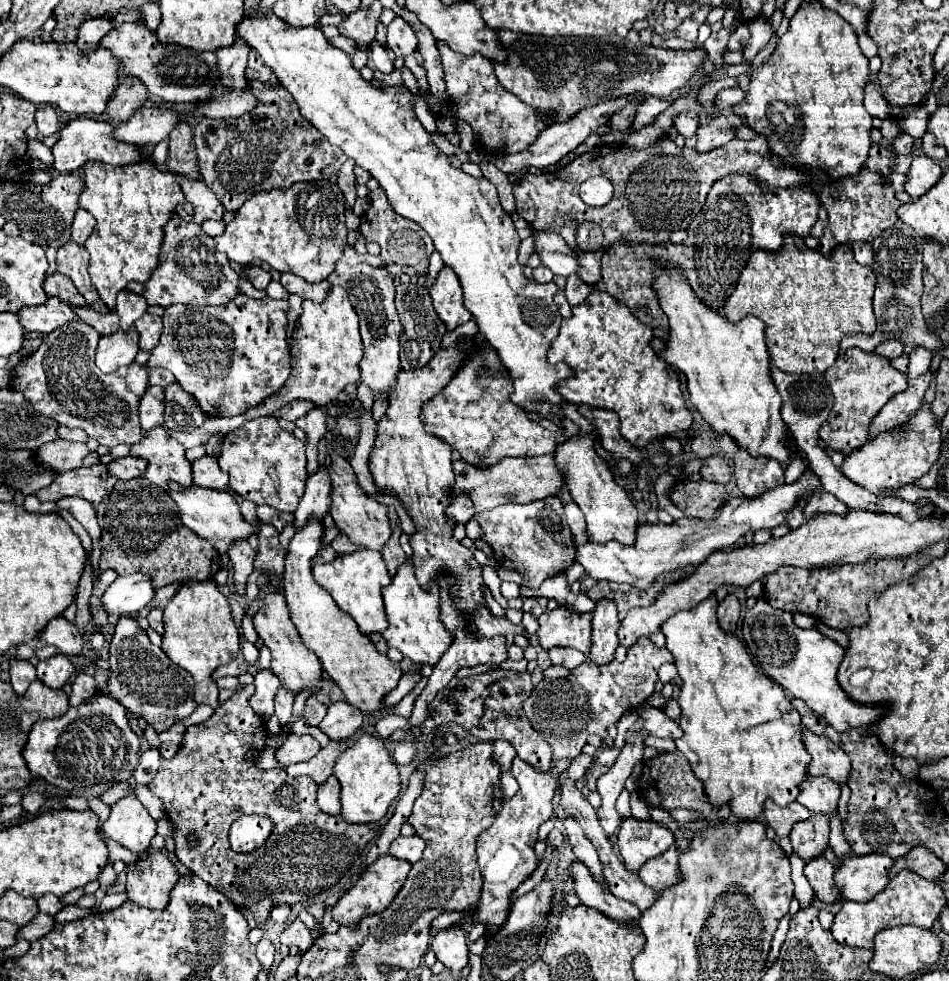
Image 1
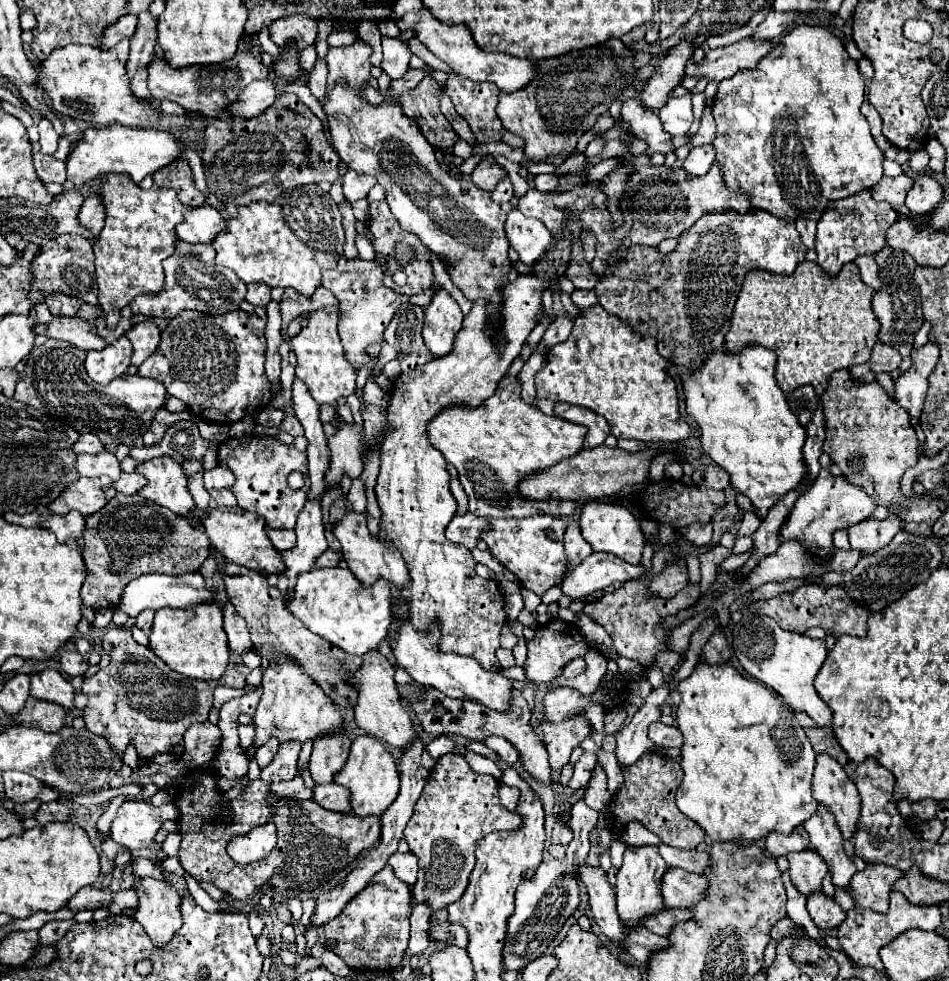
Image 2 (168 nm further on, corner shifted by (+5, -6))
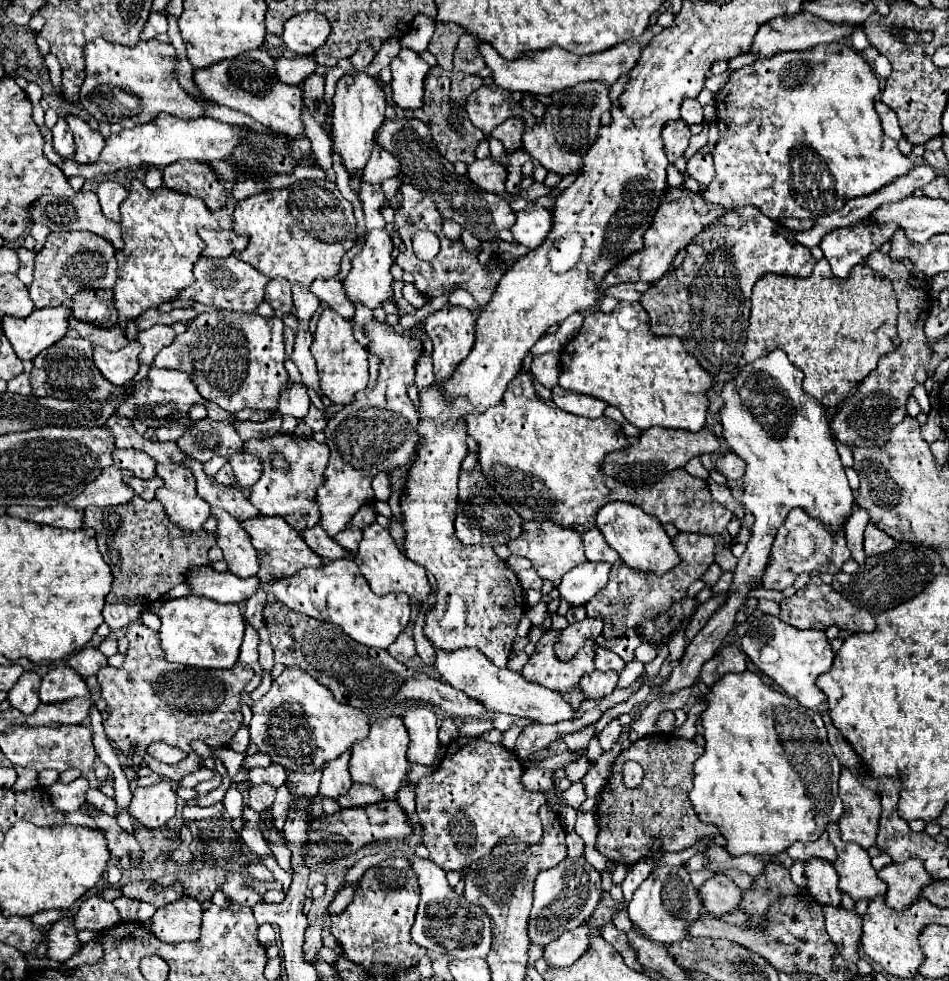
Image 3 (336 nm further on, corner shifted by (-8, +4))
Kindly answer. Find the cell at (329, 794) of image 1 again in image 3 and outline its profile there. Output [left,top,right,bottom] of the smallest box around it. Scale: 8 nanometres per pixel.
[338,784,386,808]

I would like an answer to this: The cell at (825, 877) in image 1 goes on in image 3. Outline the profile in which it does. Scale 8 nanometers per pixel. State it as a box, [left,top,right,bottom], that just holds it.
[824,906,862,964]

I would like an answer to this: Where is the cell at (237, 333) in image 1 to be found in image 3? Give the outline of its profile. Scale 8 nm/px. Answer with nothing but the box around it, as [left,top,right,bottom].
[156,310,288,412]

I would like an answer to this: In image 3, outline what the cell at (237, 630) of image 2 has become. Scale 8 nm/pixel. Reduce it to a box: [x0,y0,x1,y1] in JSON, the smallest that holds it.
[240,626,258,664]

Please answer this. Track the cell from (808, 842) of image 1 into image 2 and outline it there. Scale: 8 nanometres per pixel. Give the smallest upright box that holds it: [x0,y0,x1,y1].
[787,850,827,896]

